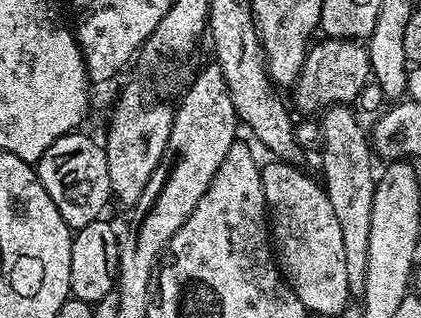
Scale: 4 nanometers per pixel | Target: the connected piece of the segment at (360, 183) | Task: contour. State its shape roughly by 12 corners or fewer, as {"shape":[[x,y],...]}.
{"shape":[[348,105],[322,113],[325,194],[347,255],[349,297],[367,284],[378,171]]}

